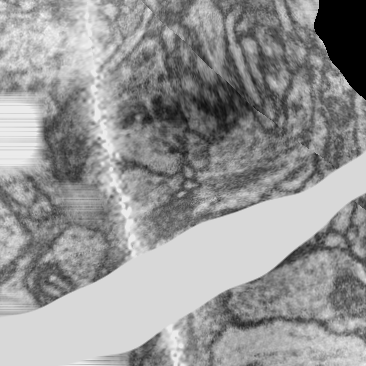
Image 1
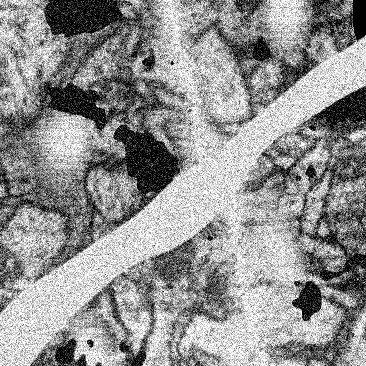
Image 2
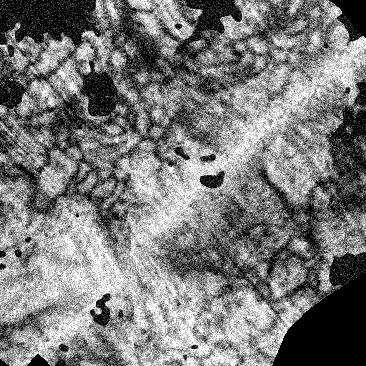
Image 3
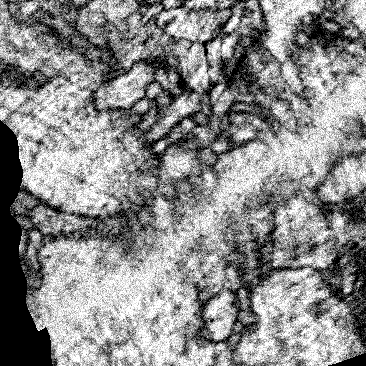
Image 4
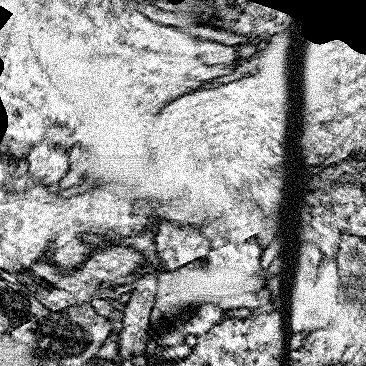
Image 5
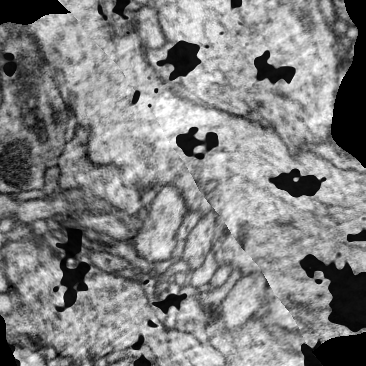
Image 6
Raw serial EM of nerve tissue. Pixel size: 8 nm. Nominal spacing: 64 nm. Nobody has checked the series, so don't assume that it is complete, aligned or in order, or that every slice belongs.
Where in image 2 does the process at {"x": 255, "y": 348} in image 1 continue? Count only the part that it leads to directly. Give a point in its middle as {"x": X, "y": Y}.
{"x": 284, "y": 318}

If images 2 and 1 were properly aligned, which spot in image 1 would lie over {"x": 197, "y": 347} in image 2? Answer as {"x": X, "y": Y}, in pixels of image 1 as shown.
{"x": 236, "y": 357}

